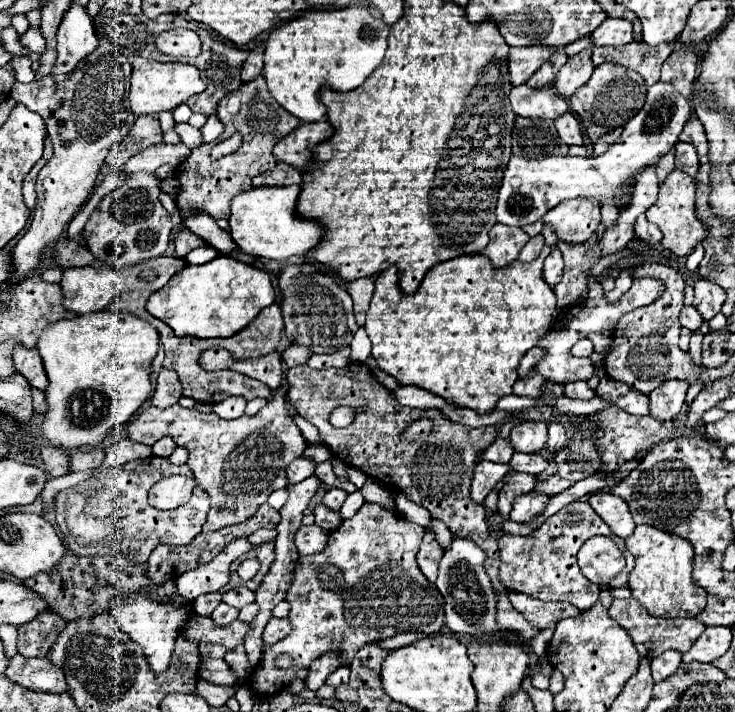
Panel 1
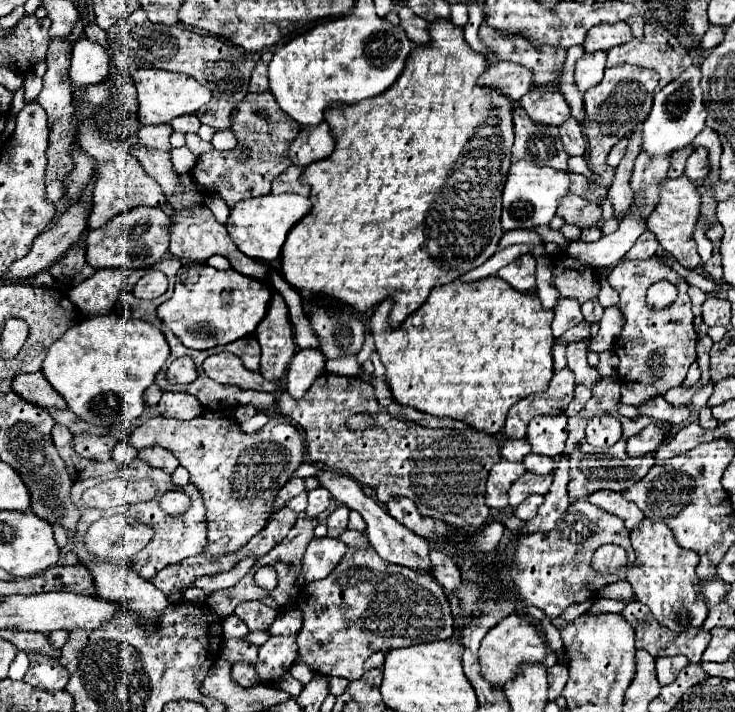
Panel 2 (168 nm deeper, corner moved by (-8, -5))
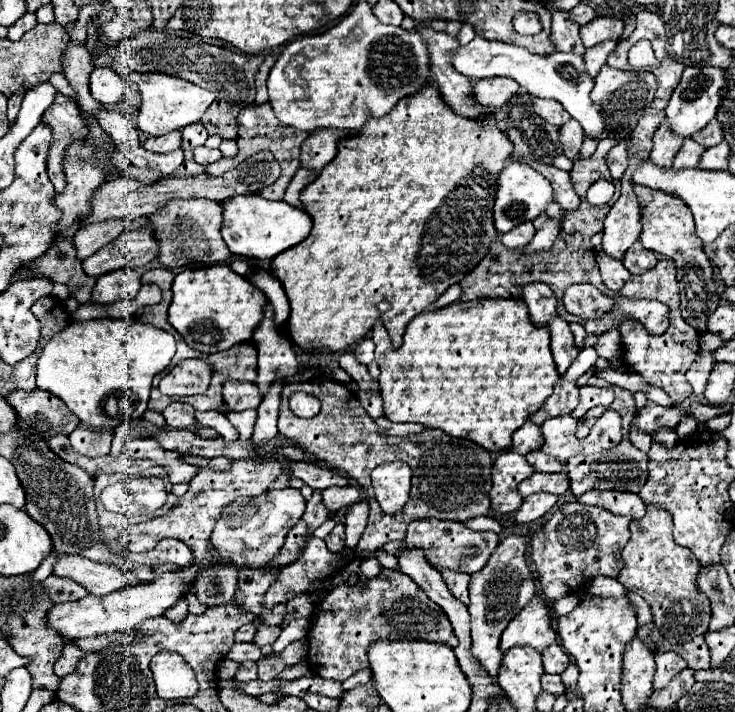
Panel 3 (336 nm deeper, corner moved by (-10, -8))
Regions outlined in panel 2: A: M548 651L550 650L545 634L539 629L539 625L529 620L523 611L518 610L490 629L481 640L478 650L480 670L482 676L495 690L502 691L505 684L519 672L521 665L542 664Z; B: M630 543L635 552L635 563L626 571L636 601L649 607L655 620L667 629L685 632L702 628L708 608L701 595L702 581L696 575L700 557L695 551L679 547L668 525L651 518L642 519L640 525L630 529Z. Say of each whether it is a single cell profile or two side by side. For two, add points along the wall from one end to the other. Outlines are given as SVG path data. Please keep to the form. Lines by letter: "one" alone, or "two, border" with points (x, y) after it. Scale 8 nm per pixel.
A: one
B: one

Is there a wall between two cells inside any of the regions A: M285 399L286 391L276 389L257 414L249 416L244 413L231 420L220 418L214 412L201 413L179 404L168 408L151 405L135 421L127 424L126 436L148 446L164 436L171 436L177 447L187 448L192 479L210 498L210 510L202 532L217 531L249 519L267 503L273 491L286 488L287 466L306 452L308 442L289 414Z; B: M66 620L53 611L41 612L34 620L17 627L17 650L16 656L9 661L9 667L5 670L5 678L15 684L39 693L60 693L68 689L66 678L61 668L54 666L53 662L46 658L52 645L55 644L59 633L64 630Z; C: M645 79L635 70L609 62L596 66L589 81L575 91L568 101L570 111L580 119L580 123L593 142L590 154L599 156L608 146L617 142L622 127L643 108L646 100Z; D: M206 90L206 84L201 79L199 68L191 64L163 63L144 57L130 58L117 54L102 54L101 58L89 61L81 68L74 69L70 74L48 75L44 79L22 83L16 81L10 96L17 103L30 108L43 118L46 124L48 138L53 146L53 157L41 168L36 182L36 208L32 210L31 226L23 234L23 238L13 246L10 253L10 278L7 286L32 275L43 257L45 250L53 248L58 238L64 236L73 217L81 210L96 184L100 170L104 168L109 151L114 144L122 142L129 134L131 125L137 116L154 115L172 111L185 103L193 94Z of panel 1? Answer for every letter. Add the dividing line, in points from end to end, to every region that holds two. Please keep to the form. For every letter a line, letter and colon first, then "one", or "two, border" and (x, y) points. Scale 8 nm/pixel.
A: one
B: two, border (18, 653), (27, 657), (45, 657)
C: two, border (621, 127), (615, 127), (601, 135), (593, 143)
D: two, border (131, 58), (127, 100), (130, 110), (136, 116)

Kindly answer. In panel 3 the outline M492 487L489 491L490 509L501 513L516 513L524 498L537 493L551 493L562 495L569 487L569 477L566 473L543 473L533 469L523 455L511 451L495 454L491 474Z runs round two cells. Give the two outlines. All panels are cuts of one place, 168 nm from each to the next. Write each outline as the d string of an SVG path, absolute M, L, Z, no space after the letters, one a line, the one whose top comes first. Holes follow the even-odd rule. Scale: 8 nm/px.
M508 450L495 454L491 474L492 487L489 491L490 509L503 515L516 513L524 500L519 494L518 484L530 478L535 471L523 455Z
M535 471L530 478L518 484L521 497L527 498L537 493L562 495L569 487L569 477L566 473L543 473Z

